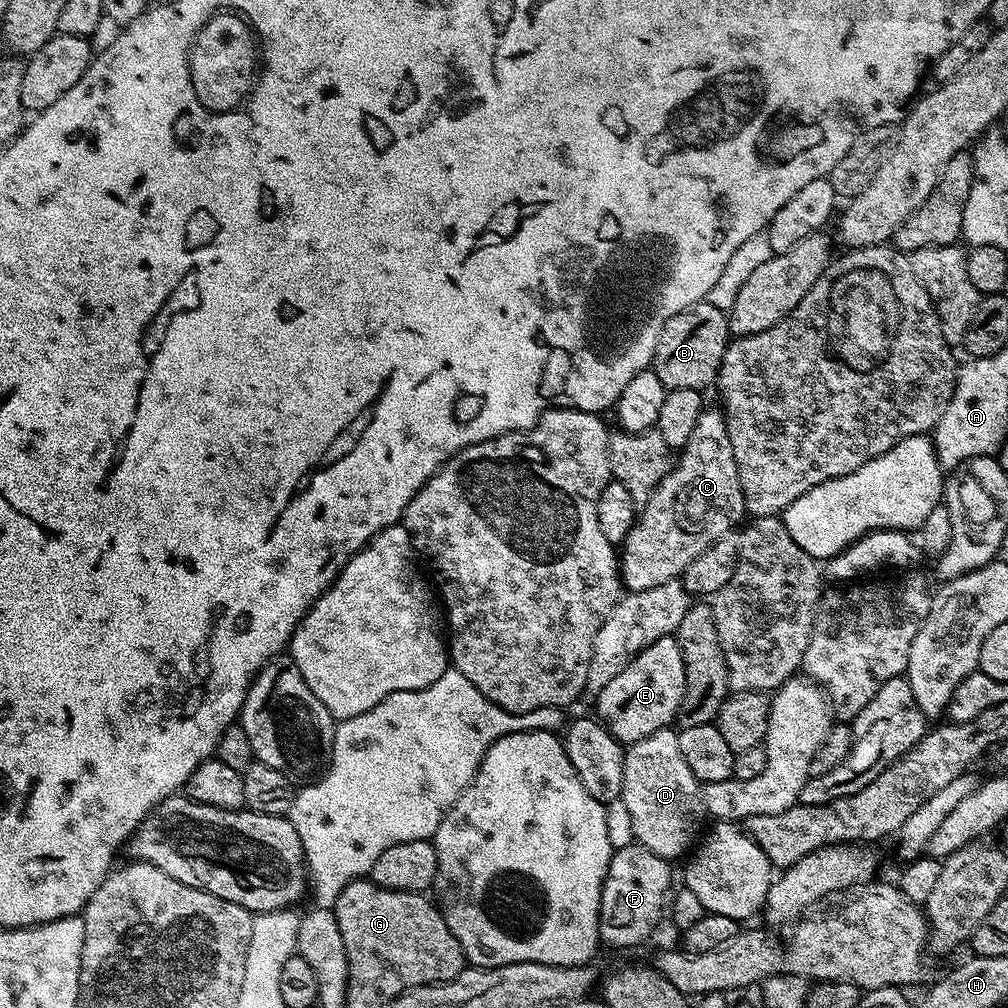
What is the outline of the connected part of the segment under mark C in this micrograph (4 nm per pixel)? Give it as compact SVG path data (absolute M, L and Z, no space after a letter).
M705 410L694 426L694 434L690 434L690 442L684 444L672 471L660 479L660 485L653 488L648 503L639 509L636 524L619 549L618 563L623 587L628 592L641 592L650 590L650 586L662 586L662 582L677 579L686 570L686 566L690 566L690 562L702 554L702 550L729 535L733 531L732 527L740 519L744 520L745 516L738 466L734 462L734 450L730 446L723 411Z

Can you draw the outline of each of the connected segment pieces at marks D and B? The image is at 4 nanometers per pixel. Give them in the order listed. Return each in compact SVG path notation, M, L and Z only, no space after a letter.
M675 727L663 728L627 745L620 799L626 802L626 810L630 810L635 843L669 862L675 861L675 856L682 855L684 851L687 853L697 843L700 827L706 821L701 787L694 770L690 770L690 766L686 766L686 758L682 758Z
M701 302L674 314L662 326L658 334L658 346L654 350L650 368L658 374L666 390L704 390L704 387L715 385L720 372L720 363L730 343L728 318L726 312Z

